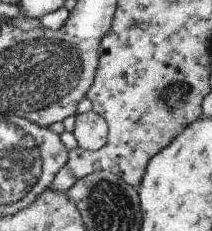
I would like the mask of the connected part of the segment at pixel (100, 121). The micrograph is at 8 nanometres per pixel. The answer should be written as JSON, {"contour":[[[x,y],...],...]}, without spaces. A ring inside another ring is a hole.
{"contour":[[[93,110],[76,116],[73,134],[78,146],[92,152],[104,147],[108,136],[106,121]]]}

